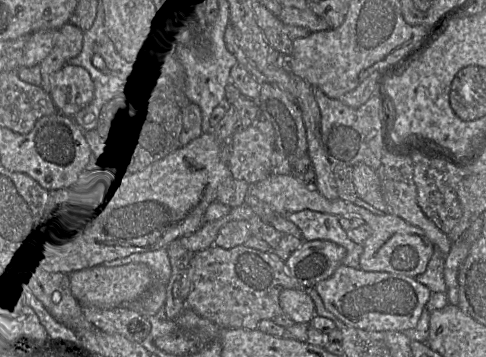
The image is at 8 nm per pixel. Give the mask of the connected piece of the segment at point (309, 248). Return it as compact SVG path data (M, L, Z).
M328 240L304 241L285 260L288 274L304 288L329 278L342 264L346 249Z

